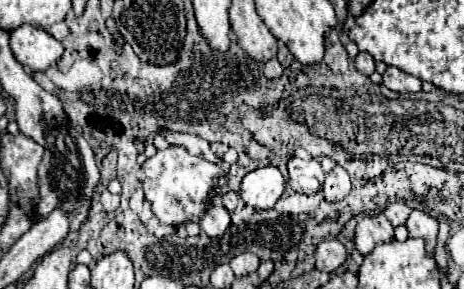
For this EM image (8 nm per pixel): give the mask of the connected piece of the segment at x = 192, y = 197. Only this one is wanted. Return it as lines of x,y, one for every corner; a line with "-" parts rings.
169,146
165,150
157,150
153,158
145,160
141,170
145,176
143,178
145,198
149,200
153,214
157,216
159,224
173,228
179,228
187,222
199,222
211,206
209,198
217,196
211,194
213,188
217,186
219,178
225,176
225,170
219,164
213,164
199,156
191,156
181,146

